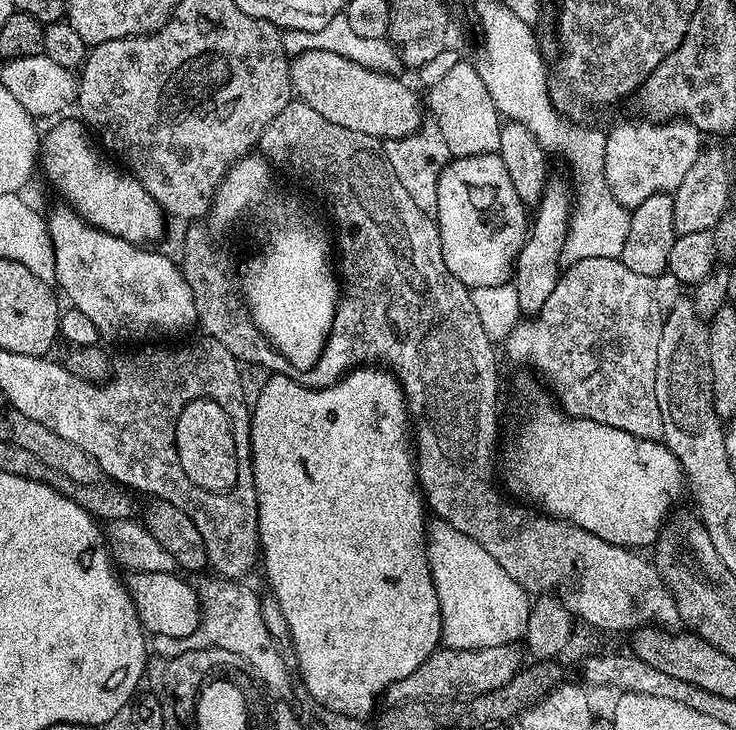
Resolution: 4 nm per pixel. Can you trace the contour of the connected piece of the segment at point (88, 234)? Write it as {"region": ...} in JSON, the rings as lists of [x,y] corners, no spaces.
{"region":[[[63,207],[54,209],[46,216],[54,250],[56,284],[61,293],[64,291],[68,295],[67,303],[82,310],[82,314],[98,326],[105,341],[117,340],[120,344],[132,344],[135,340],[152,342],[155,336],[172,336],[197,323],[194,294],[190,294],[190,286],[173,257],[171,260],[160,252],[151,252],[151,247],[131,244],[114,234],[106,234],[101,228],[88,224],[75,208]]]}

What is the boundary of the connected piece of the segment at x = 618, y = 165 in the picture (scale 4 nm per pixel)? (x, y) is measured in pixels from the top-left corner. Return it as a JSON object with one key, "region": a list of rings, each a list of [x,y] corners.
{"region":[[[668,118],[663,122],[648,120],[632,120],[629,124],[620,124],[617,128],[607,129],[606,132],[606,186],[610,186],[610,194],[618,198],[622,207],[629,210],[646,202],[650,194],[659,192],[671,194],[678,186],[682,186],[682,178],[686,178],[690,166],[694,166],[702,147],[700,141],[702,133],[687,120],[683,118]]]}

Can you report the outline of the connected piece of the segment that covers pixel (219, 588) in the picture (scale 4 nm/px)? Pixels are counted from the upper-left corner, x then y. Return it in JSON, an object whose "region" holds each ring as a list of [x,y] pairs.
{"region":[[[244,582],[216,583],[220,584],[208,584],[199,593],[202,615],[197,629],[188,637],[153,635],[150,640],[151,651],[160,658],[174,658],[178,654],[203,648],[230,650],[230,654],[238,654],[238,658],[247,662],[269,693],[280,694],[276,692],[286,691],[288,672],[284,669],[283,658],[276,653],[276,648],[272,645],[275,644],[274,637],[269,634],[266,624],[262,622],[261,597],[255,596]]]}

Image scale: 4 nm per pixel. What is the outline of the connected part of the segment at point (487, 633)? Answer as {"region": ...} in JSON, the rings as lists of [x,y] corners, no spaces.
{"region":[[[433,519],[428,526],[428,565],[440,603],[440,634],[447,647],[489,648],[523,637],[529,595],[474,538],[466,538],[462,530],[454,530],[445,520]]]}

